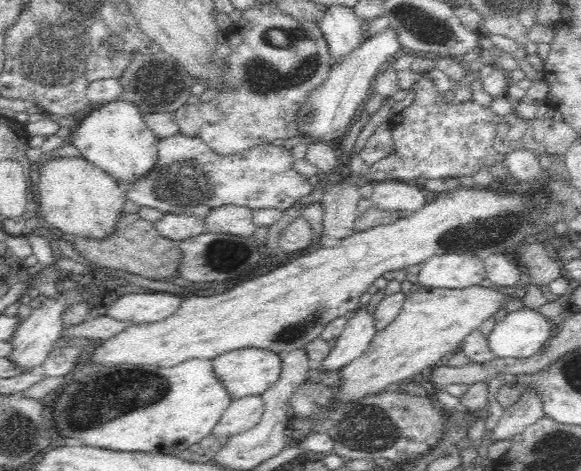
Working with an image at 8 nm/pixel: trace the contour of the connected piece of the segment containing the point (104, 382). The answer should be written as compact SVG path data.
M195 358L172 368L154 365L107 365L93 372L91 376L85 376L83 382L65 386L57 402L49 408L49 414L57 436L63 440L79 440L77 444L83 442L81 445L117 452L173 455L210 436L231 401L228 390L219 381L219 377L215 377L213 361Z

